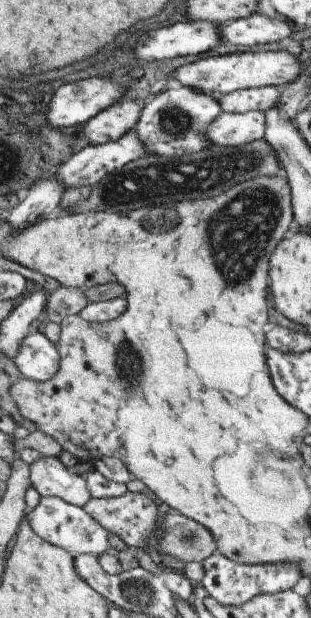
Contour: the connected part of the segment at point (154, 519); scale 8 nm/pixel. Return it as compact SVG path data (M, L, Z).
M129 491L116 498L96 499L92 497L83 510L105 530L121 537L128 547L134 549L149 549L153 545L154 534L162 516L158 513L158 506L146 494Z

